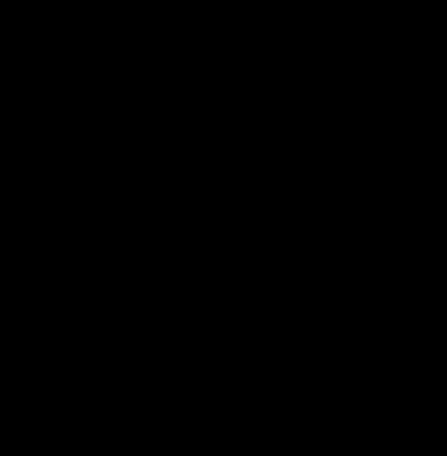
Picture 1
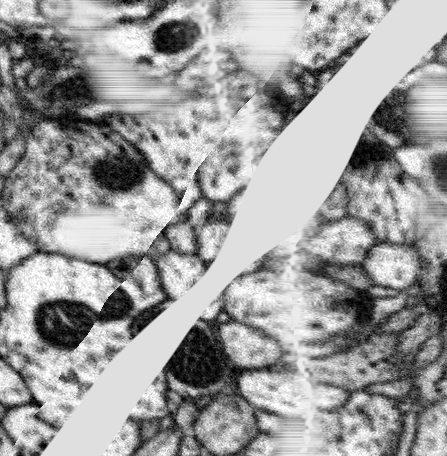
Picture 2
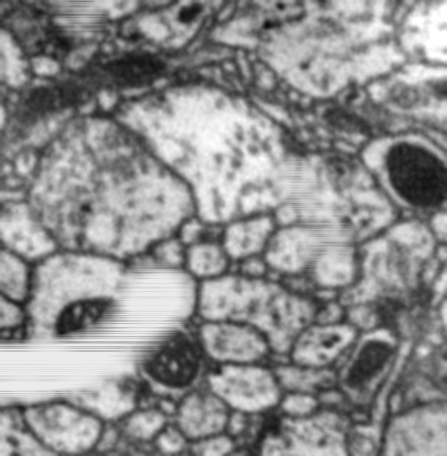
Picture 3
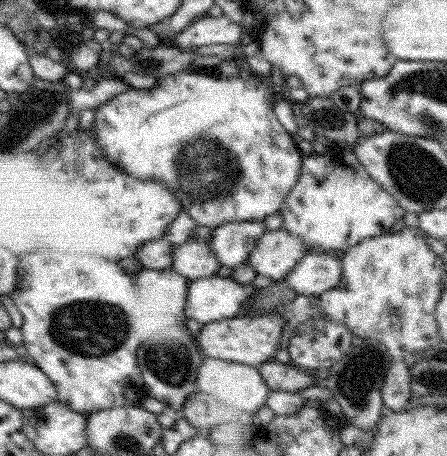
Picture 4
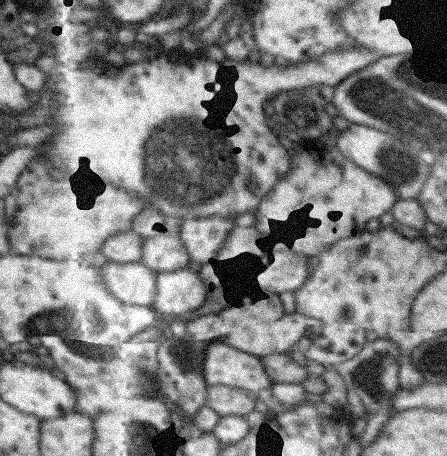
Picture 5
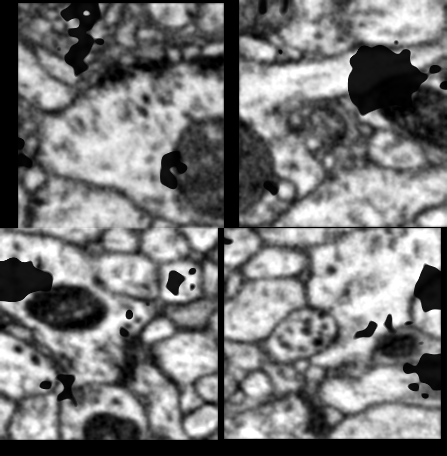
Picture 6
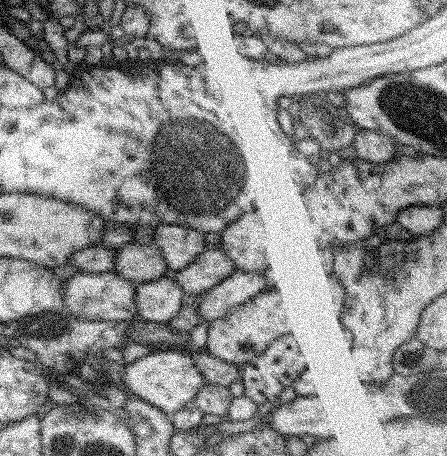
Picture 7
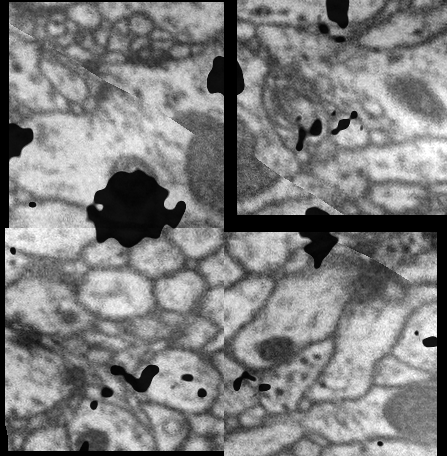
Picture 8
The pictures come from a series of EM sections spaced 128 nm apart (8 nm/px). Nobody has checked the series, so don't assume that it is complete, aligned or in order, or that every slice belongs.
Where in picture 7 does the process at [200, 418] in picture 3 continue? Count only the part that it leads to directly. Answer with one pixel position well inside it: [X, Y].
[212, 399]

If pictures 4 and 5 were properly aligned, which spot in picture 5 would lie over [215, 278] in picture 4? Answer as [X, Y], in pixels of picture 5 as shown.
[197, 271]

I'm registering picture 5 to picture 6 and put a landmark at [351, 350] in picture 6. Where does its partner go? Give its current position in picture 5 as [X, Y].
[375, 359]

